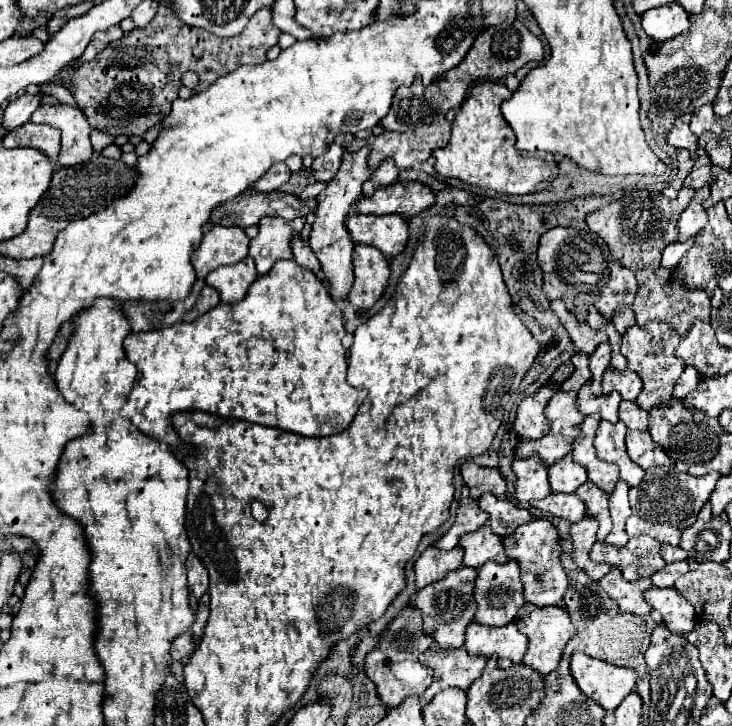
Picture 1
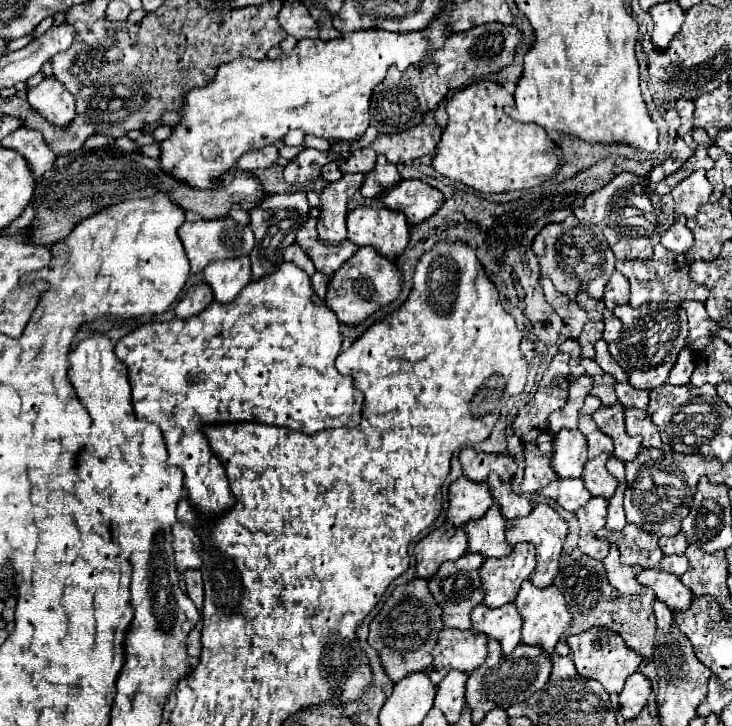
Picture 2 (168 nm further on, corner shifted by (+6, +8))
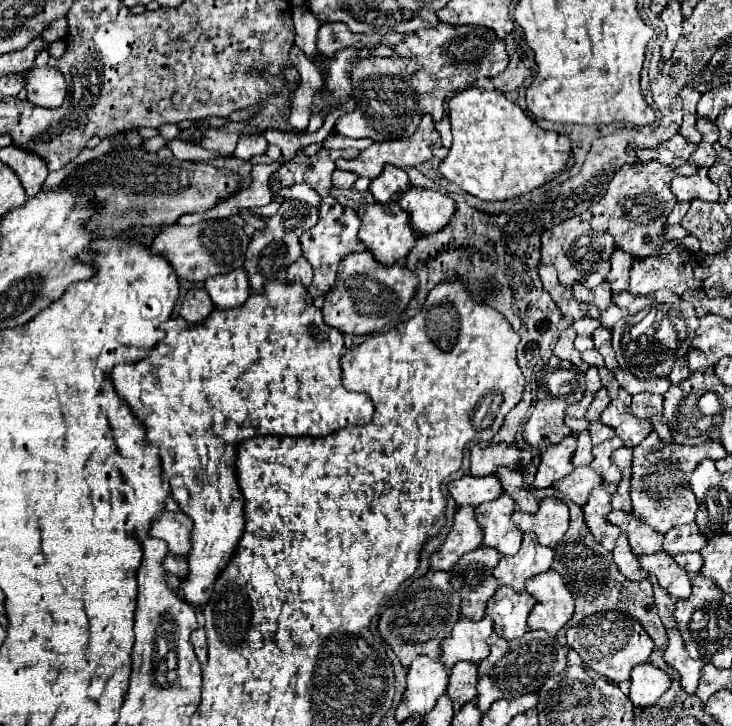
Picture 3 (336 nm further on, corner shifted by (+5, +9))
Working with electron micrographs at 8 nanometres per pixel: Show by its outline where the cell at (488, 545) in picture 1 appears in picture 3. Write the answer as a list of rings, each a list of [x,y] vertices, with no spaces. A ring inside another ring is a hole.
[[[507,493],[475,509],[475,517],[485,533],[483,545],[495,547],[501,555],[515,555],[521,547],[523,533],[517,527],[513,527],[511,521],[513,511],[515,511],[515,501]]]

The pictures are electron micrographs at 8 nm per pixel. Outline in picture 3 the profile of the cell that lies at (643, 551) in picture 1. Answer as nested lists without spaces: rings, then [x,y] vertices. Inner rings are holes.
[[[611,511],[607,519],[629,535],[629,545],[635,555],[649,555],[649,553],[657,553],[661,549],[663,535],[659,531],[651,529],[649,525],[645,525],[645,521],[641,521],[639,517],[633,517],[633,513]]]

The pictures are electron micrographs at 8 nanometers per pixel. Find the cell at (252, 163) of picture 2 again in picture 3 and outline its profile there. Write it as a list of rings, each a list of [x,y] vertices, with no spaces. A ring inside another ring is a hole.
[[[263,135],[261,137],[241,137],[235,149],[235,157],[249,161],[253,155],[265,153],[265,149],[267,149],[267,141]]]

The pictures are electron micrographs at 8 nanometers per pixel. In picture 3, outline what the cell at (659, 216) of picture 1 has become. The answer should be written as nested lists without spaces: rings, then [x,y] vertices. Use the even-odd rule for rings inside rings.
[[[635,163],[635,165],[623,165],[613,181],[609,183],[607,195],[591,207],[593,231],[609,233],[615,239],[615,245],[623,251],[631,253],[633,257],[651,257],[657,255],[659,247],[667,243],[663,239],[665,221],[671,213],[671,209],[677,203],[677,197],[673,197],[669,183],[677,175],[693,175],[697,171],[697,165],[685,163],[681,167],[663,165],[663,163]]]

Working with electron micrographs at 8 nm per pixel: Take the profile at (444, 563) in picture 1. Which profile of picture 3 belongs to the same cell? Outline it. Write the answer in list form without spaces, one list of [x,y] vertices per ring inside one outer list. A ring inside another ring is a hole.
[[[459,507],[455,513],[455,523],[443,543],[443,547],[433,553],[431,569],[433,571],[449,571],[465,553],[477,549],[481,545],[481,527],[477,525],[473,507]]]

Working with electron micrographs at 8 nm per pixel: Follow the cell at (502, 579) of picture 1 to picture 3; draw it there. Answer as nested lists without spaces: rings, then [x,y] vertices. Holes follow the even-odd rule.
[[[523,533],[523,543],[517,555],[501,557],[493,575],[499,585],[509,585],[517,593],[525,589],[525,581],[545,573],[553,563],[553,549],[539,545],[535,533]]]

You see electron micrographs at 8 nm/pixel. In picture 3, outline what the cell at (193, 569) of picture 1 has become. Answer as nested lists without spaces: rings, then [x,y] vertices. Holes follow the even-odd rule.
[[[161,513],[149,529],[149,535],[155,539],[165,539],[169,553],[173,555],[187,555],[189,553],[189,533],[193,521],[185,513]]]

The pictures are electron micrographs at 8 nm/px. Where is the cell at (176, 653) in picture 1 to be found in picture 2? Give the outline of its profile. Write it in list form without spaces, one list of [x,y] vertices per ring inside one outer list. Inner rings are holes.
[[[196,628],[190,630],[190,634],[186,638],[186,646],[188,646],[190,656],[200,656],[200,632]]]

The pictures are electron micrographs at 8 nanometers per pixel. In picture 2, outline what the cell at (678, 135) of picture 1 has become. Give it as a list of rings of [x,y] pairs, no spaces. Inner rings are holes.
[[[678,100],[678,102],[676,102],[676,110],[678,110],[678,116],[680,116],[678,136],[684,138],[686,134],[692,132],[692,112],[694,112],[694,102],[692,102],[692,100]]]

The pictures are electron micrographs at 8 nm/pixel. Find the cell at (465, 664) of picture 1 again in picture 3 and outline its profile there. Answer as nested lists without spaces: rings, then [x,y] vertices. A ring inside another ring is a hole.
[[[461,617],[461,621],[453,627],[453,633],[441,643],[441,663],[451,669],[459,661],[483,661],[489,655],[487,637],[491,633],[493,621],[489,617],[483,617],[481,621]]]

